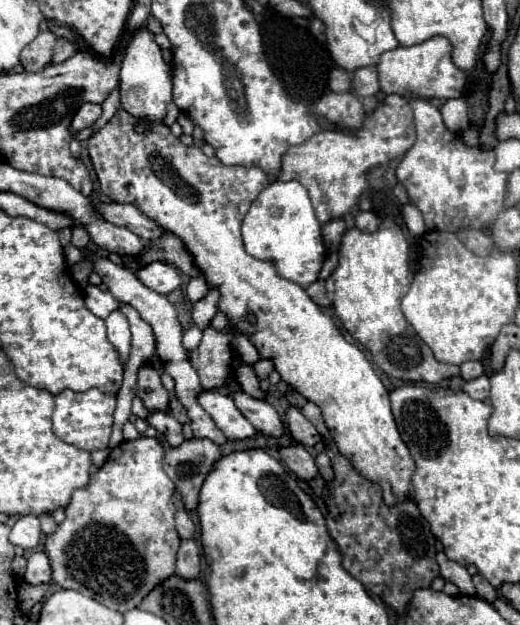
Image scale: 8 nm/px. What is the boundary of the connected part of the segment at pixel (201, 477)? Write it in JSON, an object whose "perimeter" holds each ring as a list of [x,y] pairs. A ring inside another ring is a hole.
{"perimeter":[[[147,428],[145,432],[147,436],[153,436],[157,438],[163,448],[165,448],[165,460],[163,460],[163,468],[167,472],[167,476],[173,480],[175,484],[175,490],[183,496],[183,504],[185,504],[185,510],[195,510],[197,508],[197,502],[199,502],[199,490],[205,482],[205,476],[215,468],[215,462],[221,458],[221,452],[219,448],[211,442],[211,440],[187,440],[183,442],[179,448],[171,448],[167,442],[165,442],[165,436],[161,436],[161,432],[157,432],[155,428]]]}

